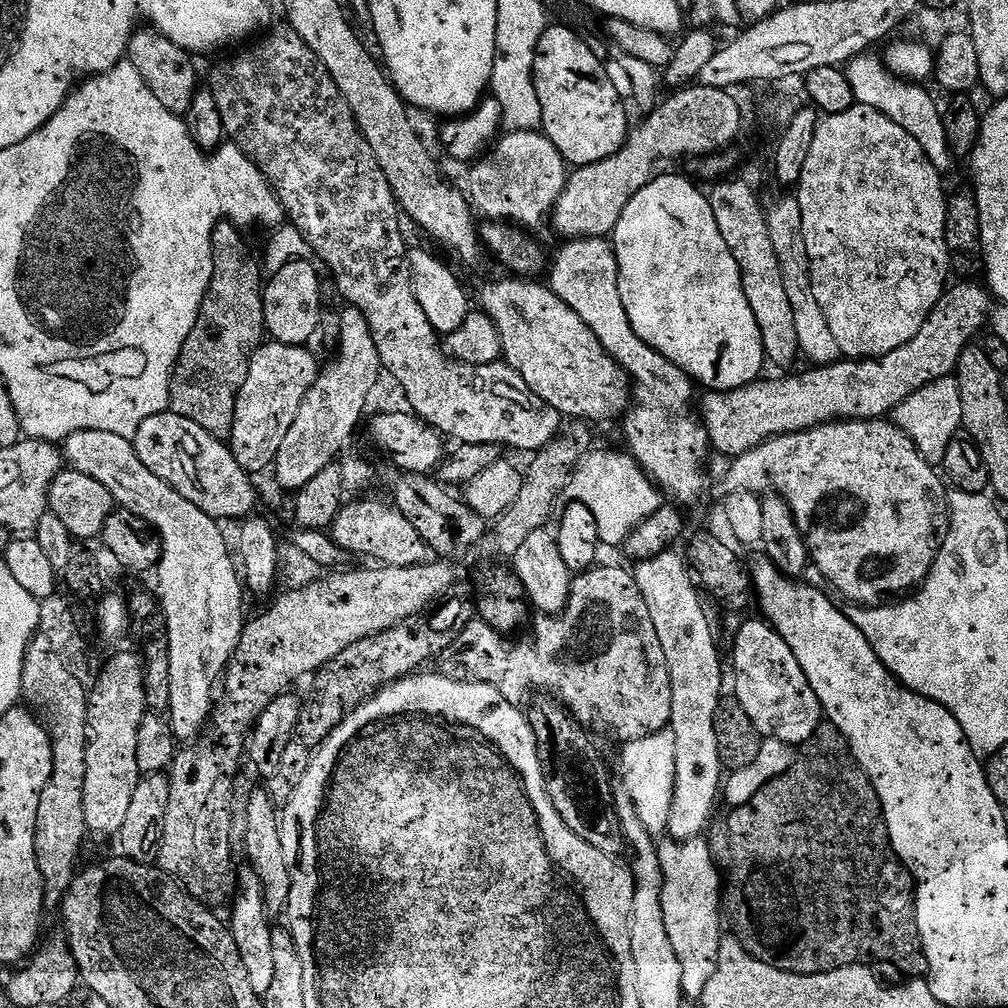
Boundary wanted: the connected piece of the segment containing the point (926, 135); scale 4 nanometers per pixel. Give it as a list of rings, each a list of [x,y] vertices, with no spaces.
[[[876,54],[855,56],[846,65],[848,81],[850,86],[854,86],[856,102],[870,106],[886,114],[894,122],[898,122],[898,126],[902,126],[902,130],[906,130],[906,134],[910,134],[910,138],[914,138],[914,142],[918,142],[918,146],[926,150],[926,158],[930,158],[930,162],[934,162],[936,168],[947,170],[954,163],[954,157],[948,150],[941,109],[939,107],[936,109],[931,94],[924,89],[924,86],[910,80],[903,80],[884,63],[879,55],[872,55]]]

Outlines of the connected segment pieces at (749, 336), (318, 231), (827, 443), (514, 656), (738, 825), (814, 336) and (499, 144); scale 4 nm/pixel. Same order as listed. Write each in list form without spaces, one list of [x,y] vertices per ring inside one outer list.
[[[657,175],[634,198],[630,198],[630,206],[622,210],[622,218],[618,218],[616,231],[610,237],[614,245],[616,261],[618,262],[618,294],[622,294],[622,306],[626,310],[626,318],[630,318],[630,326],[634,326],[634,334],[646,342],[662,358],[674,362],[683,372],[691,376],[701,389],[714,392],[729,392],[741,388],[761,379],[763,368],[766,368],[764,343],[762,334],[758,330],[758,321],[754,318],[754,310],[750,310],[750,302],[746,302],[746,294],[742,286],[744,273],[741,272],[738,262],[734,262],[734,254],[730,254],[730,246],[726,246],[722,234],[718,230],[718,222],[714,218],[714,210],[710,206],[708,196],[700,193],[684,176]]]
[[[287,26],[274,28],[264,34],[269,34],[269,36],[261,35],[255,41],[257,44],[253,48],[248,48],[245,52],[240,52],[237,56],[222,61],[212,72],[210,87],[214,94],[214,102],[218,102],[218,110],[222,113],[227,139],[240,147],[260,167],[261,174],[267,178],[272,189],[276,191],[280,205],[284,208],[285,217],[304,235],[306,242],[312,248],[315,259],[321,265],[324,263],[332,271],[330,273],[331,279],[335,281],[336,291],[342,300],[344,296],[343,303],[357,308],[364,315],[372,331],[374,346],[378,350],[380,367],[387,375],[389,372],[400,383],[400,388],[404,391],[405,398],[408,399],[409,405],[407,404],[407,407],[421,420],[431,424],[441,436],[445,438],[453,436],[460,444],[490,442],[501,445],[508,450],[517,448],[520,452],[528,452],[527,454],[537,453],[541,448],[546,447],[551,440],[555,440],[561,435],[562,417],[560,412],[554,410],[554,406],[542,402],[542,398],[538,398],[538,394],[534,394],[530,390],[530,386],[526,386],[526,382],[522,382],[520,375],[506,363],[464,364],[460,360],[453,360],[449,357],[447,351],[442,347],[441,337],[434,330],[434,326],[430,326],[430,318],[426,318],[422,306],[418,306],[418,298],[414,294],[414,286],[412,285],[412,267],[408,264],[410,248],[409,245],[404,245],[404,232],[400,229],[402,213],[396,203],[396,195],[392,192],[390,182],[386,182],[386,174],[382,170],[382,166],[378,166],[378,158],[374,158],[374,150],[370,150],[370,142],[366,142],[366,138],[360,133],[360,128],[356,125],[356,119],[346,102],[346,98],[342,98],[338,86],[334,86],[334,78],[330,78],[330,70],[326,70],[326,66],[322,66],[318,54],[314,54],[314,50],[310,50],[310,46],[306,46],[306,42],[302,38],[298,38],[298,34],[293,28]]]
[[[887,419],[845,420],[843,422],[823,424],[805,432],[776,436],[772,440],[762,442],[762,446],[758,446],[746,454],[735,457],[727,470],[732,474],[732,484],[740,484],[741,492],[779,494],[784,497],[784,500],[794,514],[794,522],[798,526],[798,530],[804,535],[804,541],[808,547],[808,555],[814,568],[816,564],[817,570],[846,599],[852,600],[848,602],[856,606],[880,606],[889,598],[896,598],[901,594],[908,594],[913,590],[919,589],[920,585],[923,584],[924,580],[930,574],[932,564],[936,560],[938,553],[940,553],[940,546],[944,543],[944,536],[948,533],[948,522],[950,519],[948,514],[948,498],[946,495],[946,484],[942,479],[941,473],[928,463],[923,454],[920,453],[920,449],[912,440],[912,437]]]
[[[593,566],[588,571],[579,573],[573,579],[572,593],[564,611],[559,614],[540,614],[537,617],[537,620],[535,617],[530,624],[532,633],[529,636],[521,635],[516,638],[521,638],[521,640],[509,638],[505,633],[493,630],[485,620],[473,618],[465,628],[461,627],[459,629],[454,641],[456,664],[464,671],[461,673],[475,683],[494,686],[494,690],[498,690],[498,694],[502,694],[502,698],[506,698],[511,704],[517,706],[523,705],[525,703],[523,700],[532,691],[549,692],[547,695],[559,700],[580,724],[593,726],[592,724],[596,724],[601,720],[620,739],[620,742],[646,738],[650,734],[658,734],[665,731],[671,725],[670,706],[672,705],[672,691],[670,690],[670,670],[666,666],[666,654],[662,654],[662,642],[658,642],[658,634],[654,630],[654,622],[650,618],[650,610],[646,610],[646,598],[642,598],[642,590],[638,590],[638,582],[635,575],[629,569],[627,572],[624,568],[600,568],[600,566]]]
[[[827,722],[821,723],[819,732],[812,737],[811,740],[805,742],[802,747],[799,749],[798,755],[795,762],[790,766],[790,770],[786,770],[786,774],[782,774],[778,778],[774,778],[774,782],[770,782],[766,786],[762,786],[762,790],[758,790],[758,794],[754,794],[754,798],[750,798],[750,802],[746,802],[746,806],[741,808],[731,809],[730,815],[732,817],[728,820],[728,825],[726,825],[726,831],[728,833],[728,850],[726,853],[726,859],[732,863],[732,889],[727,889],[726,892],[726,912],[732,915],[732,928],[731,931],[734,933],[737,940],[739,940],[740,945],[748,951],[752,957],[756,960],[761,960],[766,962],[766,966],[774,966],[778,970],[783,972],[793,972],[794,974],[802,974],[803,976],[813,976],[819,972],[832,972],[835,968],[849,968],[851,964],[859,964],[861,966],[876,965],[876,964],[897,964],[902,971],[905,972],[905,977],[908,978],[924,978],[928,974],[928,959],[924,953],[924,947],[922,946],[922,938],[918,934],[918,922],[916,921],[916,881],[913,878],[906,878],[906,874],[898,876],[898,874],[880,874],[876,870],[876,864],[872,860],[872,852],[870,852],[870,842],[866,838],[866,828],[858,828],[856,826],[856,816],[860,814],[862,816],[862,810],[864,810],[864,804],[868,798],[872,798],[872,795],[875,794],[874,786],[870,782],[870,778],[866,773],[863,772],[860,768],[859,762],[855,760],[852,756],[852,751],[848,748],[848,739],[842,735],[839,730],[834,727],[833,724]]]
[[[789,194],[776,200],[767,209],[770,242],[774,242],[774,250],[778,253],[778,262],[782,262],[782,282],[786,282],[786,294],[790,298],[790,306],[794,309],[794,323],[798,334],[798,346],[803,359],[812,366],[834,364],[841,359],[842,353],[834,333],[830,330],[830,322],[826,322],[826,314],[822,314],[822,306],[818,306],[818,298],[814,298],[814,282],[810,254],[806,254],[806,238],[802,234],[802,210],[795,195]]]
[[[540,130],[501,135],[491,151],[479,157],[471,168],[466,187],[471,207],[481,217],[488,216],[484,218],[489,221],[511,222],[525,230],[533,230],[551,217],[570,175],[562,154]]]

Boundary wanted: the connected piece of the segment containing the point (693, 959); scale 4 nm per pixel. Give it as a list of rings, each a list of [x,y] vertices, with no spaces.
[[[664,838],[659,841],[656,853],[664,875],[662,914],[666,922],[666,934],[670,934],[670,946],[674,946],[674,954],[678,954],[678,962],[682,966],[682,990],[689,1001],[699,1001],[706,990],[706,982],[714,978],[722,939],[722,888],[720,892],[717,857],[711,843],[704,838]]]

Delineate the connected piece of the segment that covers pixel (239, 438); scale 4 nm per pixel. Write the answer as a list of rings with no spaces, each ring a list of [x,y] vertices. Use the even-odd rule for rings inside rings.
[[[265,342],[252,355],[252,361],[246,374],[246,382],[242,382],[242,390],[238,394],[238,402],[234,410],[234,426],[230,433],[230,447],[234,458],[242,470],[249,474],[264,472],[276,463],[278,450],[282,450],[282,438],[290,434],[290,426],[294,426],[294,418],[298,418],[298,410],[302,406],[302,398],[314,386],[316,377],[320,375],[321,365],[316,365],[315,351],[307,352],[307,347],[298,344],[277,344]]]

